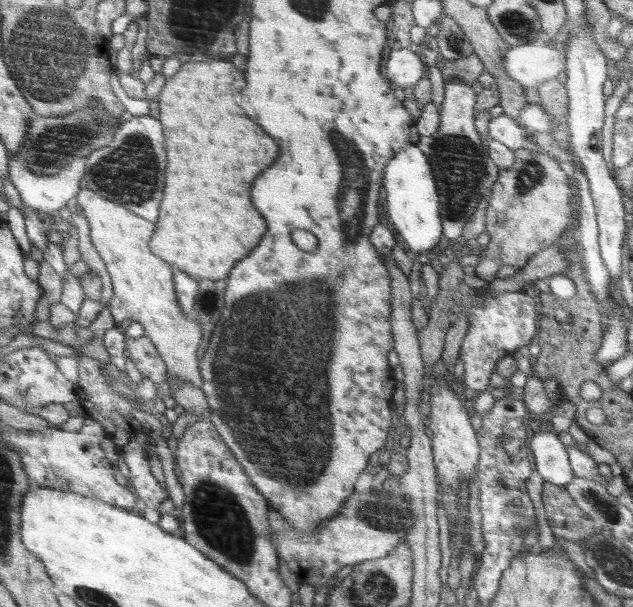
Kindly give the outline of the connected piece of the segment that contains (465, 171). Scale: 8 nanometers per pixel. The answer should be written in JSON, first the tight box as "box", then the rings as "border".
{"box":[416,80,499,240],"border":[[[450,80],[445,83],[444,102],[440,112],[440,125],[437,133],[421,137],[416,144],[428,158],[436,182],[436,193],[440,203],[440,219],[442,219],[442,235],[454,240],[464,232],[466,223],[470,221],[478,203],[489,199],[493,187],[499,177],[498,166],[490,161],[489,151],[478,139],[474,129],[474,105],[476,93],[471,85],[462,80]]]}

